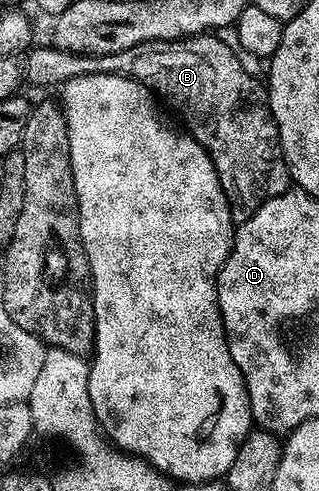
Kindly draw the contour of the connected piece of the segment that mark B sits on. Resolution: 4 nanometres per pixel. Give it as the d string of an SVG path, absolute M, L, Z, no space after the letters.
M200 34L193 38L180 38L177 42L145 42L139 46L124 48L124 52L111 54L73 54L53 44L38 44L25 55L24 78L29 85L31 82L34 86L61 88L68 80L80 76L119 74L144 84L163 103L171 102L178 109L179 116L186 121L185 129L208 152L216 168L216 176L231 204L230 219L237 224L252 217L259 206L272 200L272 196L280 196L291 189L292 183L286 157L282 154L282 145L278 139L278 125L272 116L270 95L263 79L258 76L253 78L246 71L245 64L241 62L243 59L236 53L235 47L225 46L218 38L221 37Z

